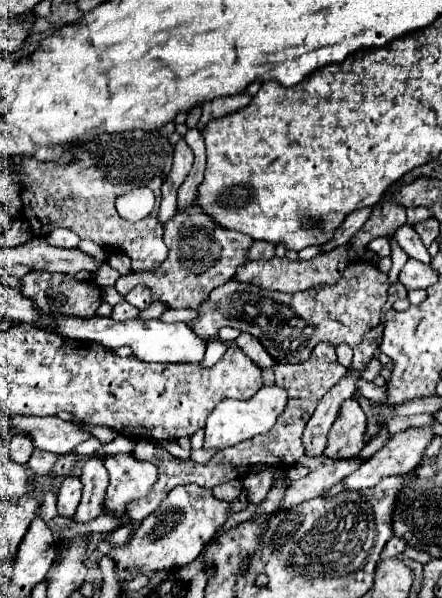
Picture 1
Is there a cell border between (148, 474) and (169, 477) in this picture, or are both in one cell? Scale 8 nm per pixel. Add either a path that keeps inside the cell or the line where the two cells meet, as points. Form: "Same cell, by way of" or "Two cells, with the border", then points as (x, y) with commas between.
Two cells, with the border (135, 499), (148, 497), (148, 494), (152, 493), (153, 487), (159, 478), (159, 470), (153, 462), (140, 460), (132, 454)

